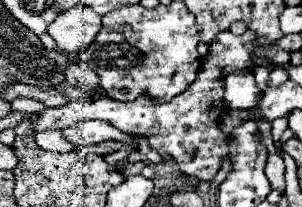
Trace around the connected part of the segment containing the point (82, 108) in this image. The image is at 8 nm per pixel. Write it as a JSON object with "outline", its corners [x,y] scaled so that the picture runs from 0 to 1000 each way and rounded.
{"outline":[[[758,145],[732,155],[699,213],[692,213],[692,271],[666,300],[659,357],[646,396],[599,444],[599,464],[579,464],[553,502],[520,502],[487,464],[460,464],[440,493],[387,493],[368,473],[315,473],[315,483],[248,483],[195,522],[149,522],[123,580],[109,580],[116,638],[136,628],[209,628],[248,589],[275,580],[348,580],[394,618],[414,647],[440,657],[487,657],[493,696],[560,744],[599,812],[606,841],[659,860],[659,870],[705,870],[705,850],[725,821],[732,754],[752,754],[752,676],[758,647],[725,628],[732,589],[732,502],[738,502],[738,425],[732,425],[732,367],[752,348],[785,348],[831,329],[831,251],[844,232],[844,164],[818,145],[811,164],[772,164]]]}

